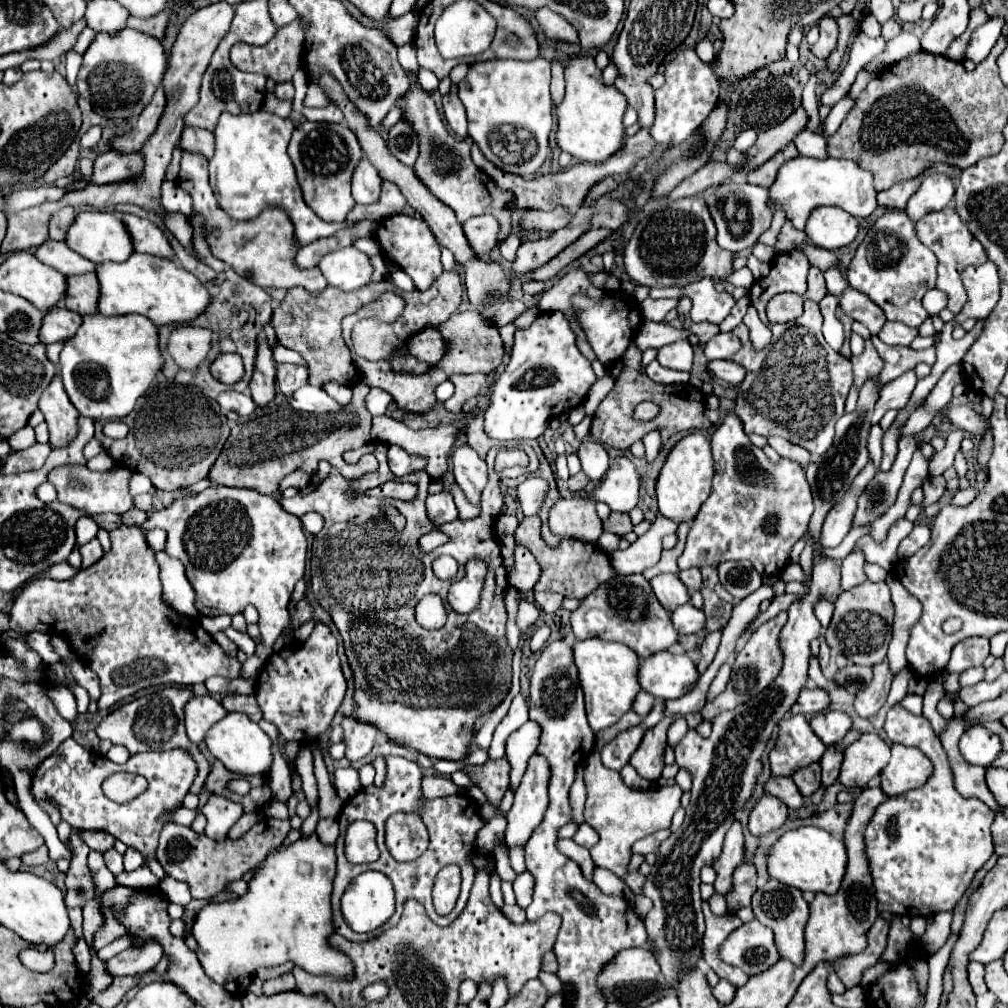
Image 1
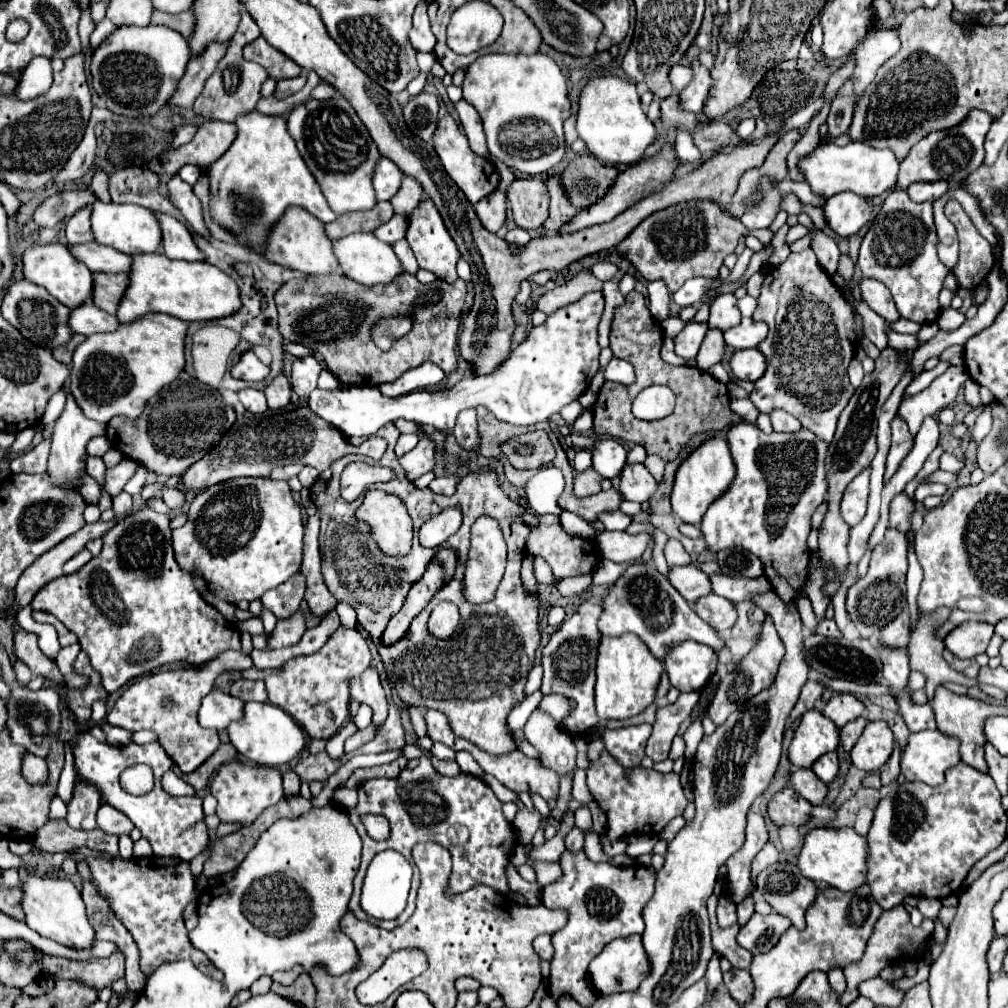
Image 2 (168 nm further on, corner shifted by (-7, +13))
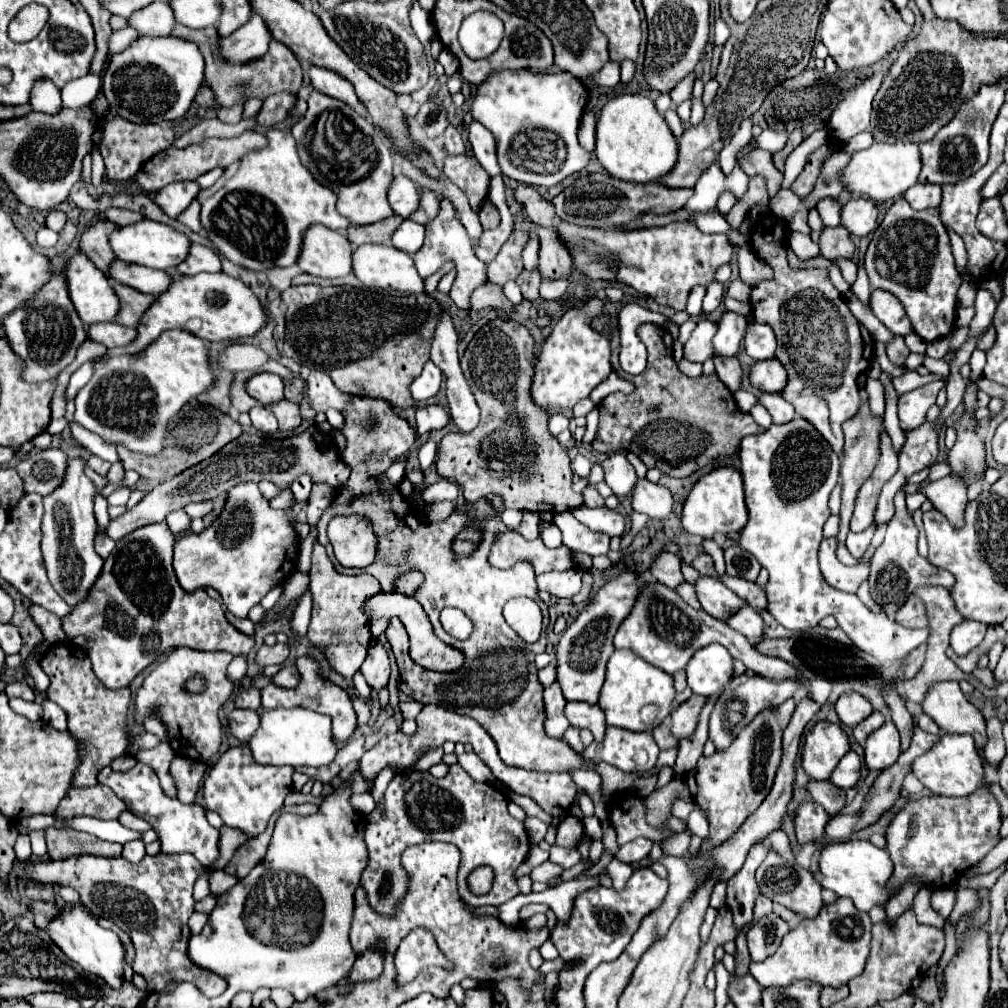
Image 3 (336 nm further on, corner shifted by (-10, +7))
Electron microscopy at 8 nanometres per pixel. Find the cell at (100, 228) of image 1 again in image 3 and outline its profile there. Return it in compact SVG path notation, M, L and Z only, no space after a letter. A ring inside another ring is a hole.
M143 218L129 226L119 226L117 230L111 232L109 240L111 240L111 250L119 260L133 262L147 268L157 268L157 270L173 270L179 264L179 260L187 256L187 248L191 246L191 240L185 234L181 234L179 230L167 224L153 222L149 218Z

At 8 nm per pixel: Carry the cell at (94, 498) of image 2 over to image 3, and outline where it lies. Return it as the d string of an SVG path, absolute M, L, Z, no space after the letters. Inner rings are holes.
M119 461L113 463L107 474L109 484L106 488L103 488L100 491L100 494L107 498L111 492L119 490L121 488L121 480L123 480L123 476L124 469L122 464Z

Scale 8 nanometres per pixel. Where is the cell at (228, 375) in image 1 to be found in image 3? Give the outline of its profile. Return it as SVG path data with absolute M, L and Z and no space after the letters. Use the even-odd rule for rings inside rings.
M269 372L255 374L247 380L245 388L249 396L257 398L265 406L279 402L283 398L283 380L277 374L269 374Z

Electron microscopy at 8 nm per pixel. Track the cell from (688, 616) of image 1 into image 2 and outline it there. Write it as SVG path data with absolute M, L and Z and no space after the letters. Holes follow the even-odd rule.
M716 594L704 596L698 602L694 602L694 610L702 620L706 620L712 628L716 628L716 632L724 641L729 637L732 626L738 620L736 606Z

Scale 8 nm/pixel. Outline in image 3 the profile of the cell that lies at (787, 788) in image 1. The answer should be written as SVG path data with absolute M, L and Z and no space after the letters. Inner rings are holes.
M811 780L807 784L807 792L809 796L821 804L831 816L839 814L841 808L845 806L845 790L833 786L831 782L817 782L817 780Z

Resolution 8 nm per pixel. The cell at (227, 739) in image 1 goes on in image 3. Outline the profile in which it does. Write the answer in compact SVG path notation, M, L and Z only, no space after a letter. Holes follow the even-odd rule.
M275 708L275 710L263 710L261 712L261 724L257 732L247 742L253 758L259 764L267 762L279 762L285 766L325 766L335 758L337 746L331 736L331 718L301 710L301 708ZM293 762L293 764L291 764Z

